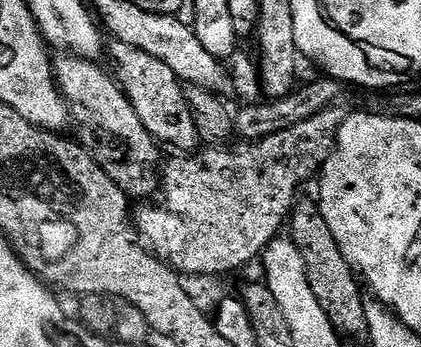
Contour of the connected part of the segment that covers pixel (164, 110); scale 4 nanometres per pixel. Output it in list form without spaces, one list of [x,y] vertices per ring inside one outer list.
[[[113,41],[110,46],[110,54],[112,50],[112,62],[116,65],[114,69],[114,77],[124,90],[124,95],[130,100],[130,104],[134,104],[134,112],[138,112],[138,120],[142,120],[142,124],[146,124],[146,132],[150,132],[150,136],[156,139],[157,143],[173,146],[176,152],[192,152],[197,149],[200,137],[198,136],[198,128],[194,124],[192,109],[188,104],[185,87],[182,85],[178,75],[170,70],[169,65],[164,64],[162,60],[158,60],[155,56],[150,56],[149,52],[140,51],[137,47],[130,44]]]

